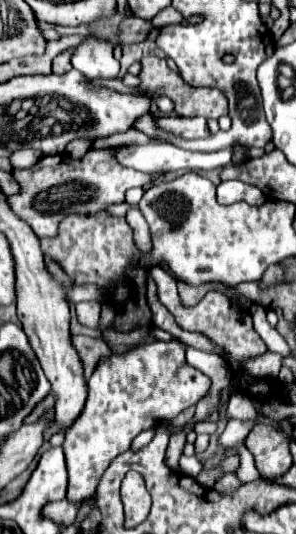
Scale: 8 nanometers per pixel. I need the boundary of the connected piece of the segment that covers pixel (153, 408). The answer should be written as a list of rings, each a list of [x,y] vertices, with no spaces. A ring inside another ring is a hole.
[[[146,342],[142,346],[130,348],[130,352],[110,354],[102,358],[88,382],[88,398],[82,414],[74,420],[74,424],[66,430],[66,464],[68,464],[68,500],[86,500],[94,496],[94,488],[98,486],[102,474],[110,466],[110,460],[120,452],[128,450],[132,440],[148,428],[154,428],[162,420],[176,418],[182,410],[196,406],[210,388],[210,378],[200,370],[186,364],[184,346],[180,342]]]

